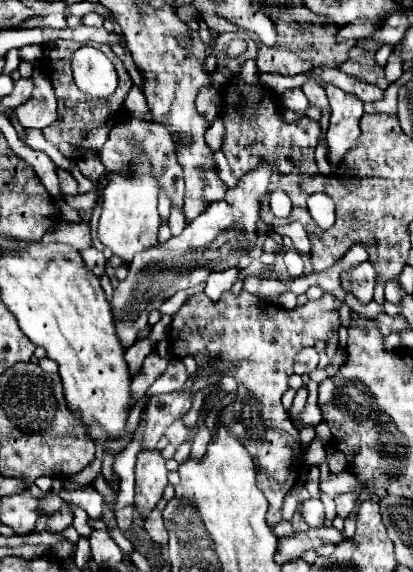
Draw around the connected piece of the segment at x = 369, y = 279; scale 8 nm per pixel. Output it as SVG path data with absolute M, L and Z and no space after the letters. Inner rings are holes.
M369 261L357 265L349 273L351 281L351 293L361 301L361 303L371 303L373 301L373 287L375 287L375 269Z

